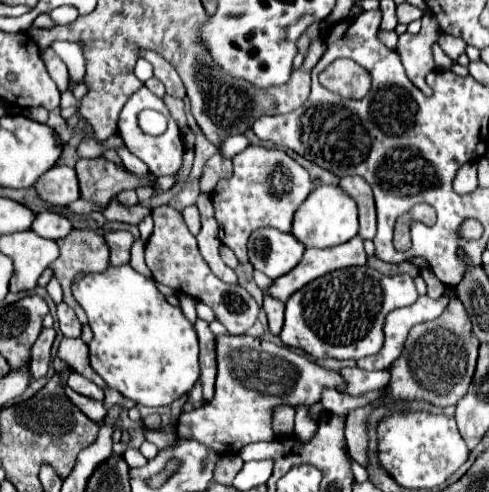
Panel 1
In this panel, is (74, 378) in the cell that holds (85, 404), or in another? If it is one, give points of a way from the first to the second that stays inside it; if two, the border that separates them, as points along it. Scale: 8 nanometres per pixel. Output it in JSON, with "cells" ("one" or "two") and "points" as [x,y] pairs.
{"cells":"two","points":[[67,387],[73,389],[73,391],[76,391],[77,393],[80,393],[81,395],[84,395],[85,397],[90,397],[92,400],[103,400]]}

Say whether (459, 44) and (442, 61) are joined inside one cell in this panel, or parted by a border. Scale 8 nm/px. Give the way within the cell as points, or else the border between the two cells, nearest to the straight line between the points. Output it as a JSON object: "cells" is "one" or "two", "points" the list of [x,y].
{"cells":"two","points":[[437,42],[439,47],[445,52],[445,55],[454,62]]}

